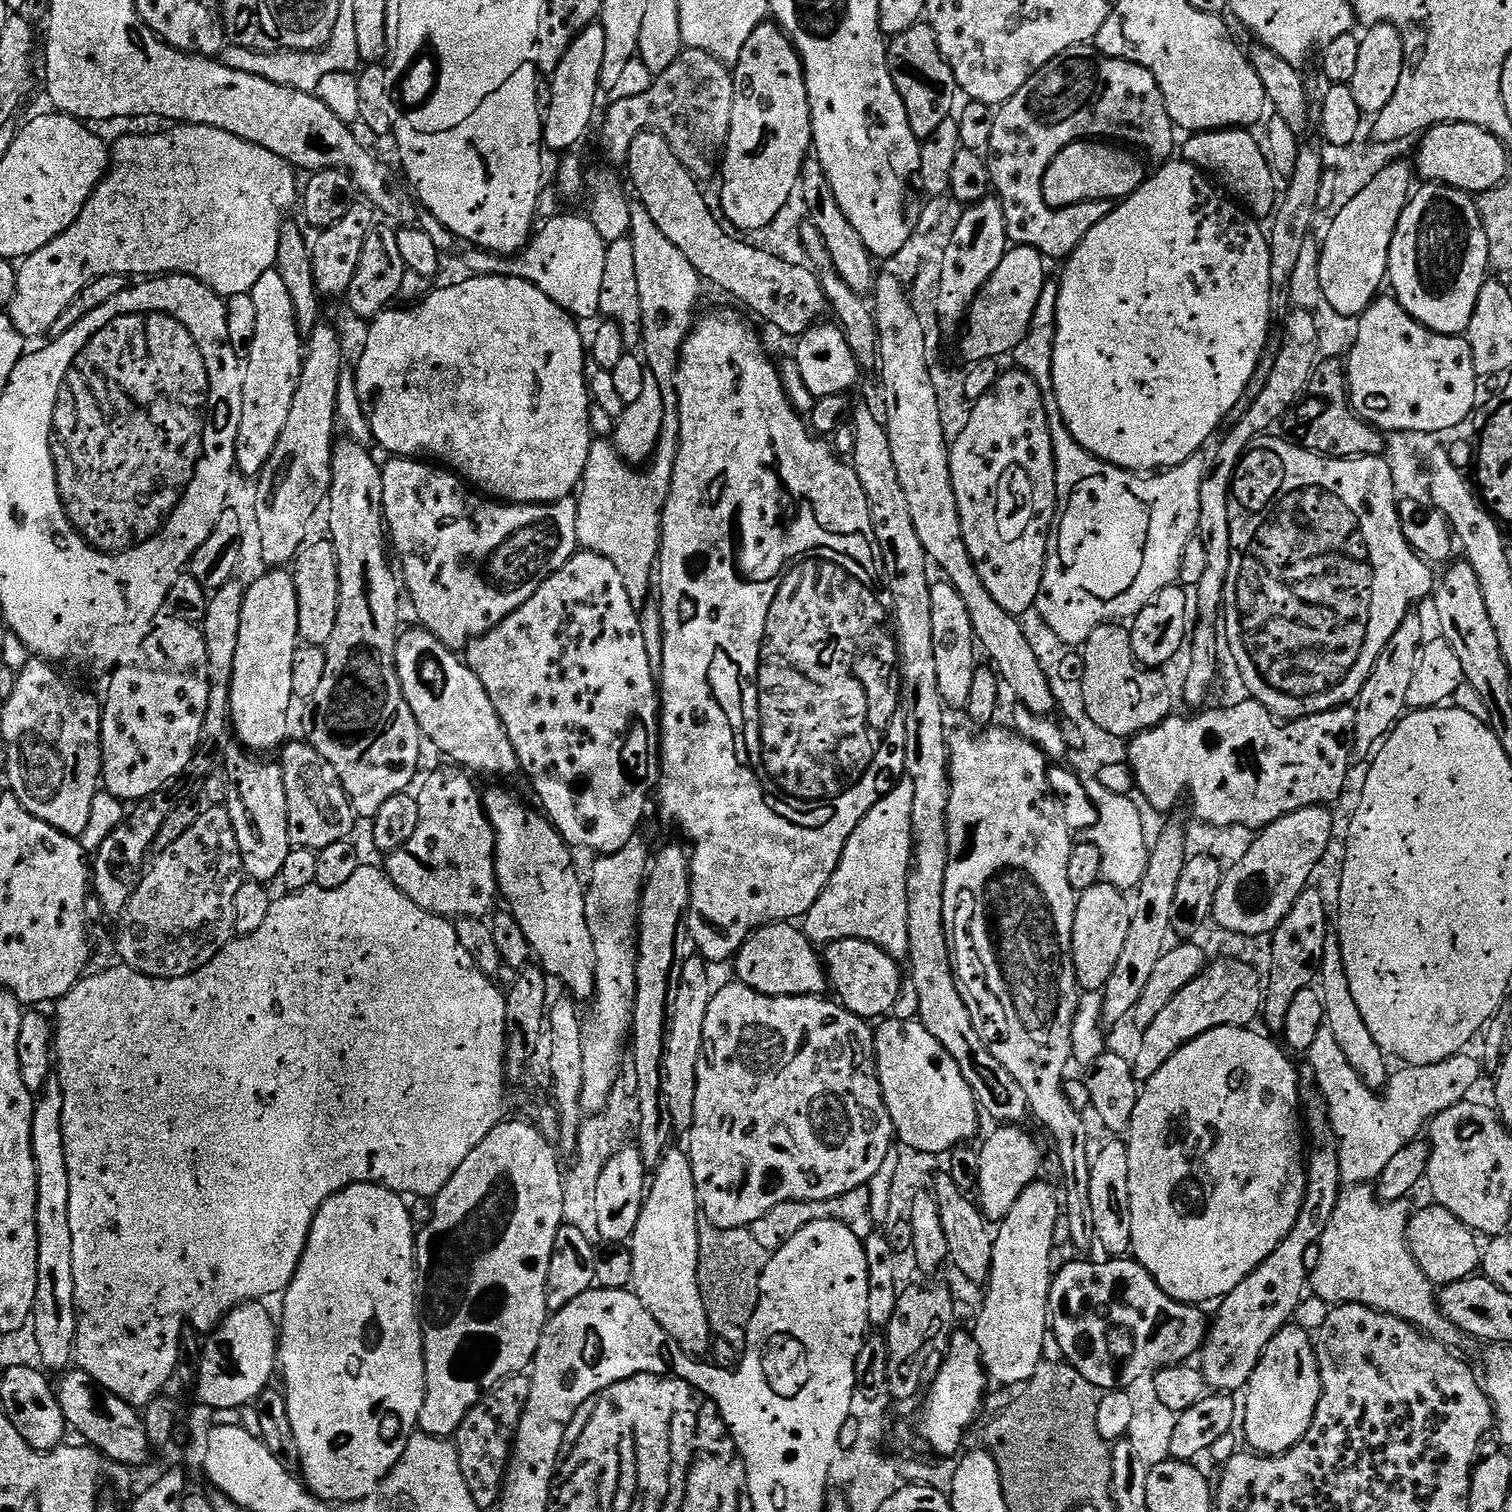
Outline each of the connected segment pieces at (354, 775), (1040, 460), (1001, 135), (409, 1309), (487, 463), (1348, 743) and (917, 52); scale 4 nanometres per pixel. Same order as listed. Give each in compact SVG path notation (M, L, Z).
M343 438L335 441L332 450L332 489L328 491L326 501L327 507L332 507L332 536L330 543L336 548L338 558L338 576L340 578L340 601L338 602L338 622L334 626L334 634L328 639L326 651L328 651L328 661L324 664L324 677L320 680L320 685L316 688L316 721L312 724L312 736L310 743L318 750L318 754L329 757L336 769L340 771L340 781L344 783L344 789L348 791L352 798L352 804L357 813L375 814L380 811L381 806L390 798L394 798L400 792L408 792L411 789L412 779L416 776L416 771L420 768L420 740L422 733L420 724L416 720L414 710L408 705L407 698L400 685L400 675L396 669L396 642L402 635L400 628L400 592L402 596L402 584L392 573L392 564L388 561L388 550L390 554L390 536L386 531L386 521L384 519L384 487L382 478L384 477L381 465L376 465L376 460L364 449L365 445L355 438Z
M1005 371L997 376L996 387L971 405L972 413L960 437L957 440L955 437L950 448L950 470L960 521L964 526L964 541L978 574L998 606L1020 618L1023 612L1031 613L1042 596L1044 570L1050 564L1050 537L1058 516L1058 501L1056 455L1048 429L1049 409L1044 408L1045 389L1029 372L1015 371Z
M1077 46L1068 48L1062 54L1058 54L1046 66L1042 66L1042 70L1035 72L1026 82L1026 86L1022 86L1022 90L1018 90L1018 94L1014 94L1014 98L1010 98L1006 103L999 105L995 109L996 117L994 118L994 138L990 138L988 148L992 156L988 160L989 172L992 175L992 188L1001 204L1004 205L1004 213L1006 214L1006 226L1008 227L1008 238L1013 245L1022 248L1033 248L1038 250L1049 261L1060 260L1071 256L1072 251L1079 246L1082 238L1086 238L1086 234L1090 234L1090 230L1094 230L1094 226L1098 226L1098 222L1102 222L1102 218L1106 218L1115 208L1115 203L1111 200L1091 200L1089 204L1075 204L1069 208L1051 208L1046 202L1044 191L1042 190L1042 182L1046 170L1050 166L1050 162L1054 162L1054 158L1066 146L1076 143L1077 140L1086 140L1089 138L1107 138L1112 142L1123 142L1128 146L1135 146L1137 149L1145 148L1150 155L1156 159L1156 162L1167 162L1173 159L1175 150L1178 148L1178 140L1176 144L1177 129L1172 123L1170 114L1166 110L1166 102L1162 90L1158 86L1158 82L1154 78L1154 74L1150 74L1150 70L1146 70L1140 64L1131 64L1128 60L1119 60L1113 56L1104 56L1102 53L1092 46Z
M351 1184L350 1187L336 1192L321 1208L313 1224L307 1250L301 1260L301 1268L296 1272L296 1277L292 1279L291 1286L286 1290L288 1301L284 1304L284 1320L282 1316L282 1349L280 1360L282 1363L282 1376L284 1372L284 1380L288 1383L286 1397L290 1421L293 1424L294 1436L297 1439L298 1459L300 1458L301 1462L304 1463L304 1476L302 1475L302 1480L312 1495L317 1496L320 1500L327 1500L333 1504L349 1504L355 1500L366 1498L379 1490L380 1485L384 1483L384 1479L392 1473L392 1469L404 1457L404 1451L407 1450L408 1443L412 1441L413 1436L417 1435L420 1427L420 1416L424 1412L424 1401L428 1398L428 1358L424 1354L426 1328L425 1325L420 1325L420 1304L422 1308L422 1300L421 1297L420 1300L416 1297L416 1224L412 1221L412 1212L404 1205L404 1200L405 1197L401 1193L391 1192L388 1188L383 1188L380 1184Z
M479 274L469 277L469 280L464 280L461 284L452 284L449 288L438 289L437 292L429 291L423 299L411 306L385 310L369 323L372 325L368 328L368 345L360 356L360 365L355 365L354 371L356 392L366 409L371 439L376 439L386 451L392 452L388 454L396 458L435 458L441 465L463 477L473 489L500 502L553 504L555 500L567 500L577 491L580 481L584 478L594 439L588 418L590 384L586 379L586 372L584 376L586 340L584 344L584 336L579 328L581 325L565 308L558 306L546 294L542 294L542 290L538 290L538 286L528 280L517 276Z
M1244 698L1241 704L1232 704L1229 708L1212 708L1209 712L1200 712L1197 716L1179 716L1173 714L1156 728L1148 728L1138 736L1131 737L1128 748L1127 763L1131 765L1135 775L1135 787L1138 792L1148 799L1148 804L1152 808L1157 808L1160 812L1168 812L1184 795L1189 792L1192 795L1192 804L1196 807L1196 816L1200 820L1205 820L1204 824L1213 827L1244 826L1251 830L1263 830L1269 824L1273 824L1278 818L1286 814L1294 814L1294 810L1303 808L1314 808L1317 806L1328 806L1332 799L1344 788L1344 783L1348 780L1348 763L1352 760L1351 748L1354 748L1356 739L1356 710L1352 706L1341 706L1331 708L1328 712L1319 712L1313 716L1304 716L1300 720L1291 722L1281 722L1272 715L1266 706L1262 706L1257 700Z
M921 22L910 26L910 30L891 37L888 44L888 65L892 68L898 94L906 106L910 130L917 140L928 140L930 134L934 134L934 130L938 130L938 126L950 119L958 108L954 70L946 62L931 24Z

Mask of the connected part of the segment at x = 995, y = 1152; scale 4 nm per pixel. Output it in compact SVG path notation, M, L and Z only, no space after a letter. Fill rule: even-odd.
M1000 1126L1000 1129L989 1138L980 1148L981 1170L978 1173L980 1179L980 1196L984 1215L993 1222L1003 1221L1008 1211L1018 1202L1018 1198L1029 1186L1041 1179L1040 1171L1044 1168L1044 1148L1031 1136L1024 1126Z

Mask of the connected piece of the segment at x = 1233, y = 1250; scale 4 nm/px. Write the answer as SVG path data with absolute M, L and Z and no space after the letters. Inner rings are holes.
M1231 1024L1230 1026L1222 1026L1210 1030L1206 1034L1202 1034L1198 1038L1194 1038L1186 1046L1182 1046L1178 1051L1171 1056L1171 1058L1161 1066L1159 1070L1152 1076L1147 1077L1146 1083L1143 1085L1140 1093L1140 1100L1136 1104L1136 1113L1132 1119L1132 1126L1130 1129L1130 1137L1127 1141L1128 1157L1130 1158L1130 1166L1132 1167L1132 1174L1134 1177L1134 1199L1132 1202L1132 1238L1134 1241L1134 1256L1139 1260L1140 1264L1153 1276L1160 1287L1163 1288L1167 1296L1172 1296L1179 1300L1180 1303L1189 1306L1201 1306L1207 1300L1219 1301L1221 1298L1230 1295L1234 1289L1242 1283L1246 1277L1261 1264L1266 1262L1276 1250L1278 1250L1281 1242L1285 1240L1288 1235L1294 1230L1296 1223L1300 1218L1301 1212L1305 1209L1305 1200L1308 1197L1308 1172L1309 1168L1306 1163L1306 1136L1302 1131L1302 1083L1300 1084L1300 1076L1296 1073L1294 1065L1288 1061L1288 1056L1271 1040L1271 1035L1263 1036L1260 1032L1251 1032L1253 1029L1248 1026L1237 1026Z

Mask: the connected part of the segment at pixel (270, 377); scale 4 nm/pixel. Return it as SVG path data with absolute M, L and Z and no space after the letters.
M275 268L266 270L266 274L254 282L250 295L254 298L258 313L258 334L254 334L254 342L246 350L242 422L236 443L236 462L241 473L244 471L248 476L259 477L276 449L286 426L286 418L290 418L290 406L304 369L306 340L298 326L290 289L280 272Z

